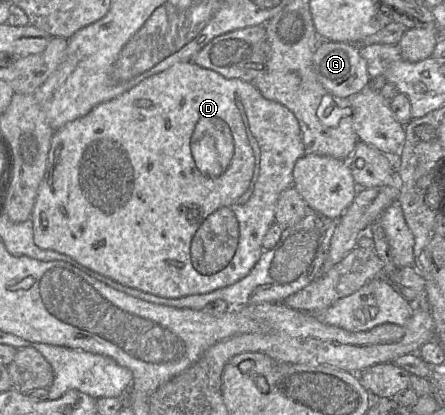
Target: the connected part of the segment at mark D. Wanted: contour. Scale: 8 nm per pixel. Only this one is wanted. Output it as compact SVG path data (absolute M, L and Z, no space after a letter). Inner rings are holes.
M192 61L180 62L160 73L142 80L140 83L118 97L98 104L87 115L66 123L53 133L50 149L48 151L46 171L37 189L35 204L30 216L33 223L33 240L35 245L40 249L52 250L65 254L75 259L80 264L98 272L99 274L109 277L122 285L136 288L160 297L181 298L189 295L204 294L216 289L227 287L248 275L259 260L263 253L263 238L269 228L275 223L275 211L278 198L283 191L290 186L293 186L294 165L304 154L305 148L298 120L288 108L278 102L271 101L263 97L263 95L251 82L234 78L225 78L213 70L196 65Z

